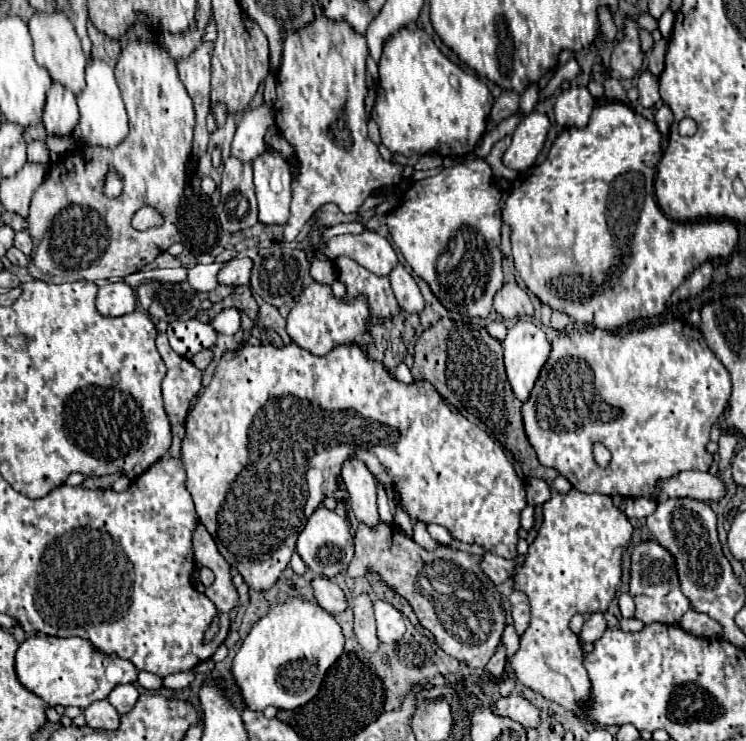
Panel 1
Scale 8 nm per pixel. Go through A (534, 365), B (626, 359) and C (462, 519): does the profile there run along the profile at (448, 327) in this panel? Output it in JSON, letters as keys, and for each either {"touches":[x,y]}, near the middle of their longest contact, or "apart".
{"A":{"touches":[506,375]},"B":{"touches":[532,445]},"C":{"touches":[438,393]}}

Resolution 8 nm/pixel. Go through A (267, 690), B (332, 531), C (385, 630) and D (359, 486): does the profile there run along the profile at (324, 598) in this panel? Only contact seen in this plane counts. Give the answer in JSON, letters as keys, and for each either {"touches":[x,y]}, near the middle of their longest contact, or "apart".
{"A":{"touches":[324,608]},"B":{"touches":[326,577]},"C":"apart","D":"apart"}

